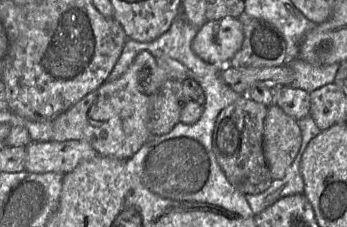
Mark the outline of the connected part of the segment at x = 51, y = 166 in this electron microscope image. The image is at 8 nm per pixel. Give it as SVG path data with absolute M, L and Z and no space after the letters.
M34 141L26 146L25 170L40 174L48 172L66 174L81 162L96 155L97 151L85 141Z

